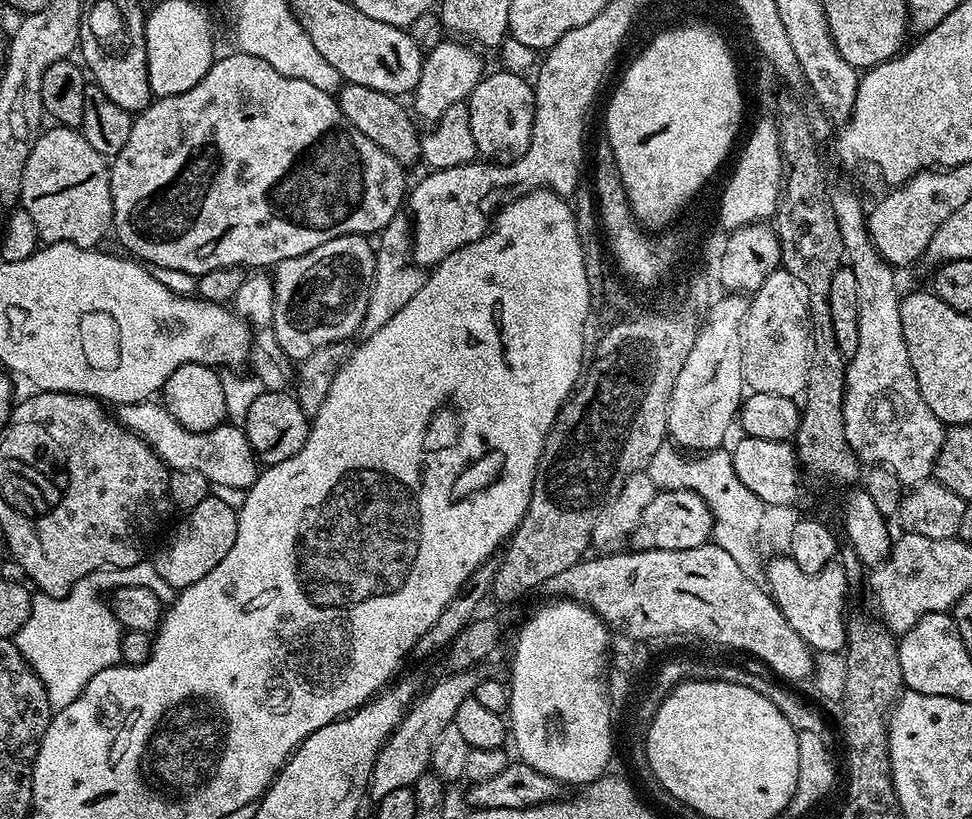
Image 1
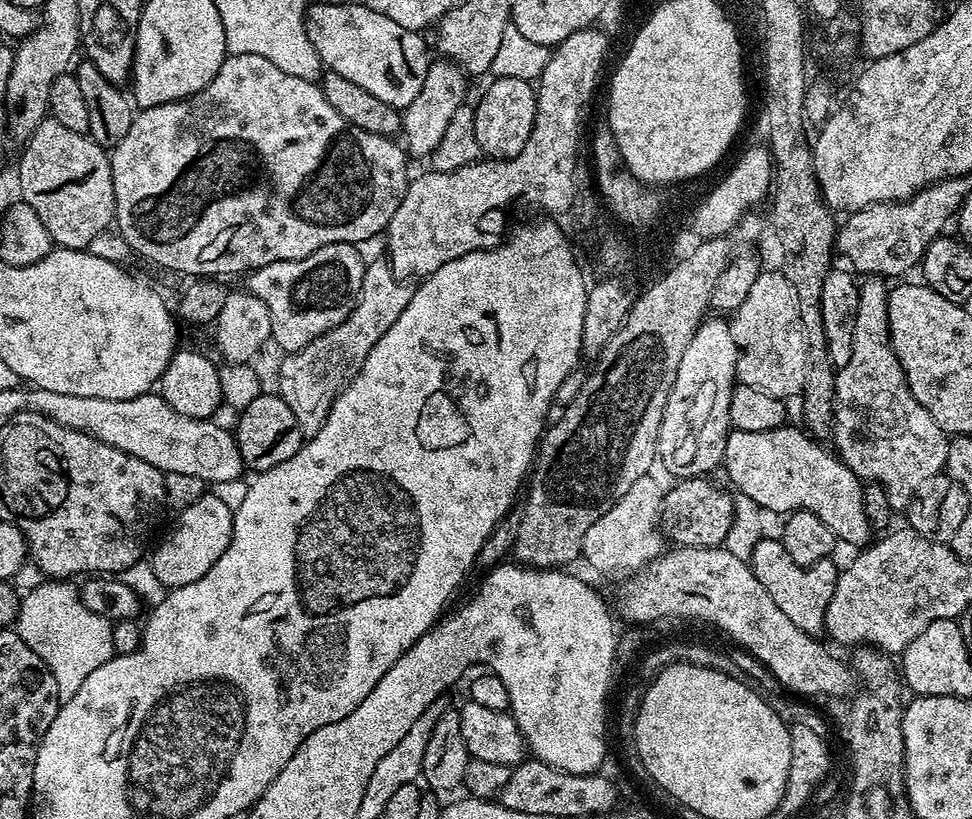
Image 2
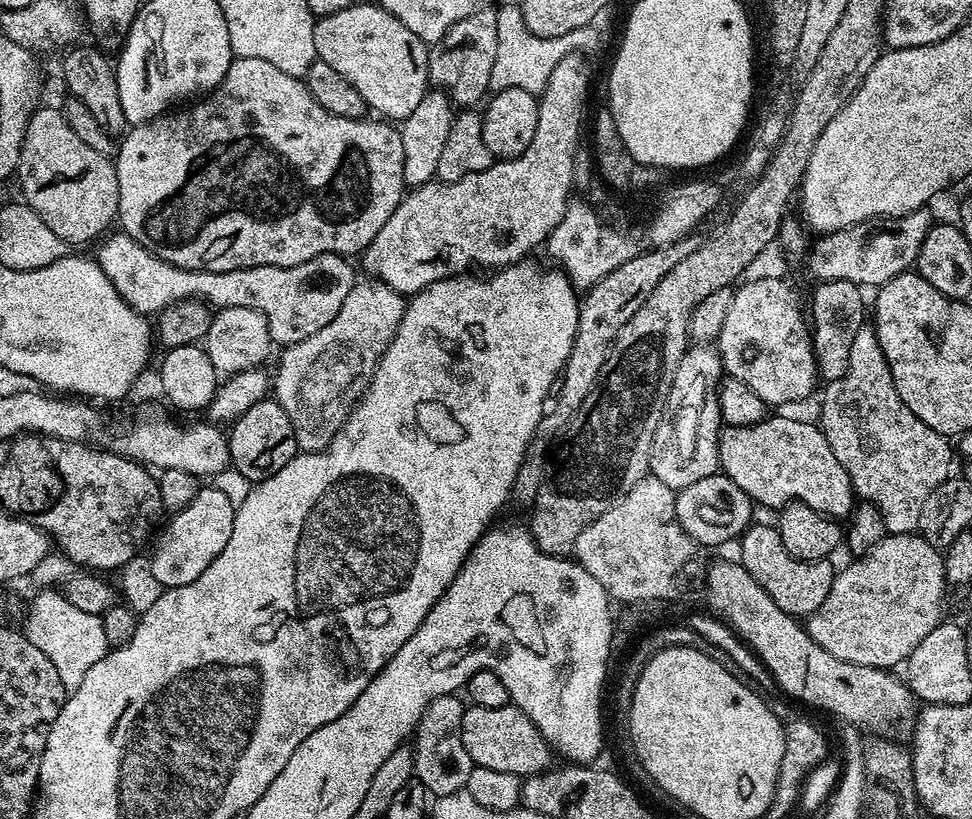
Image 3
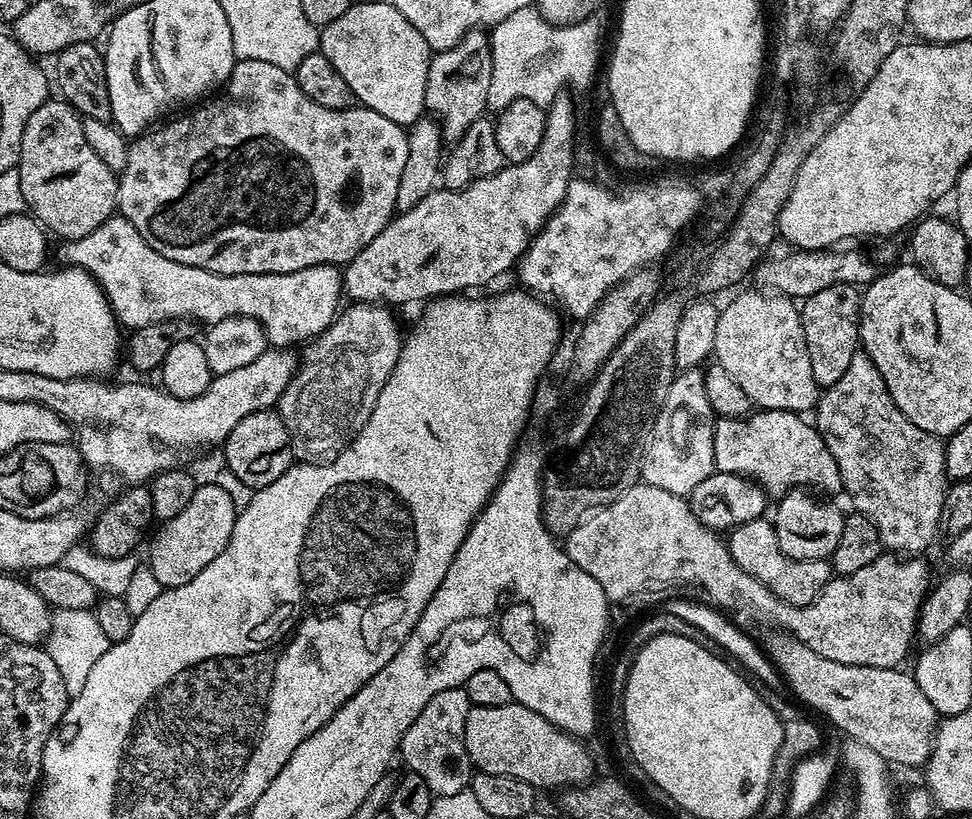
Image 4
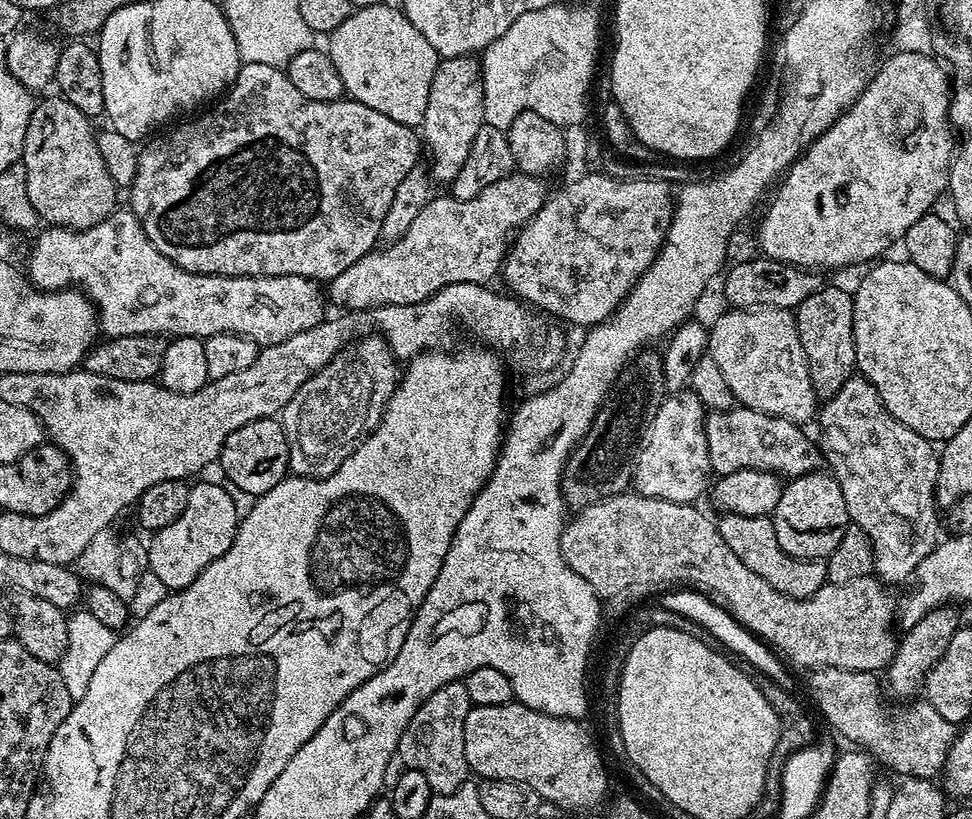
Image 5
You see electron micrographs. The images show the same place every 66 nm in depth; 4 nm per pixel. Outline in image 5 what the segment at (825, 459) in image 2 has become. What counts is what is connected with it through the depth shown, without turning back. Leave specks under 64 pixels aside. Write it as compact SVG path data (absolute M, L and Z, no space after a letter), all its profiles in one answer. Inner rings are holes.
M733 406L726 412L709 411L704 417L706 446L713 473L717 477L743 468L774 472L781 478L804 476L817 471L822 464L822 452L817 441L813 437L811 440L804 431L801 425L786 418L767 416L743 406Z

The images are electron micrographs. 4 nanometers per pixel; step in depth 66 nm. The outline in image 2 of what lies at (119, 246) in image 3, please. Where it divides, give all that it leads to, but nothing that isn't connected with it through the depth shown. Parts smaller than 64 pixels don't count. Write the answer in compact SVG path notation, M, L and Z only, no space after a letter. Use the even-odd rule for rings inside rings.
M331 244L314 250L305 260L270 262L270 266L247 273L247 291L266 302L272 340L281 348L281 353L300 352L314 338L337 328L351 314L364 277L366 260L360 257L360 251L354 244Z

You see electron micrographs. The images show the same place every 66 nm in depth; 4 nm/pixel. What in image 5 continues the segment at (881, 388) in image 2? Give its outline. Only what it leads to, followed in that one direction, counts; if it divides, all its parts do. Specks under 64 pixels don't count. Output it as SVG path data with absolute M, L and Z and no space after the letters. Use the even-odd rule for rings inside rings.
M859 374L848 379L846 386L842 386L834 398L823 401L818 412L819 420L818 444L823 459L829 464L827 467L842 490L842 498L846 498L849 521L870 538L875 575L888 586L900 584L903 580L911 581L922 558L936 549L940 528L942 532L941 517L940 520L936 517L940 457L933 441L922 438L922 434L914 434L910 426L902 426L902 422L894 419L886 410L882 398L878 398L874 386Z

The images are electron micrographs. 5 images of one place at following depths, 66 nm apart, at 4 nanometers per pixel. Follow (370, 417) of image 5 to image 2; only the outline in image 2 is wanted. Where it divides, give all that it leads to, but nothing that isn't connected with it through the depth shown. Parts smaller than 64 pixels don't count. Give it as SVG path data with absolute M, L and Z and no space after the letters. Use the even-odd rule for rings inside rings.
M369 259L364 265L362 286L351 314L337 328L314 338L314 342L307 344L300 352L283 357L278 395L284 399L286 406L290 406L305 437L311 438L322 430L332 403L356 377L358 370L362 370L362 362L366 362L366 354L374 350L374 342L378 342L378 338L394 326L398 314L406 310L406 302L410 302L413 291L413 285L397 276L387 259Z

